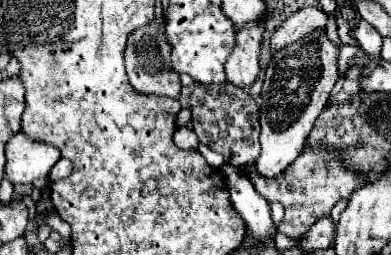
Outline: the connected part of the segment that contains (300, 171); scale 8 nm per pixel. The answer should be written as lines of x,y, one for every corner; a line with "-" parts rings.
325,142
305,144
297,160
289,168
285,168
285,172
281,172
279,176
265,178
255,170
255,164
253,164
249,170
249,178
263,198
267,198
269,202
277,200
285,206
285,218
279,226
281,226
281,232
291,238
305,234
317,222
317,218
329,214
339,200
347,200
357,188
369,184
369,178
365,174
347,168
339,150
331,148

